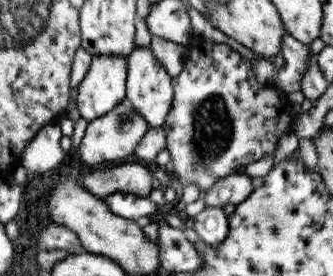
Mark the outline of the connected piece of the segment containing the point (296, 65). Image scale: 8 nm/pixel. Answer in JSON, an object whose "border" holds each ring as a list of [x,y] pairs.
{"border":[[[288,33],[282,36],[280,57],[282,57],[283,64],[275,72],[277,86],[281,91],[289,94],[294,89],[298,89],[299,81],[308,69],[307,59],[309,59],[309,55],[311,55],[311,51],[308,44],[298,43]]]}

